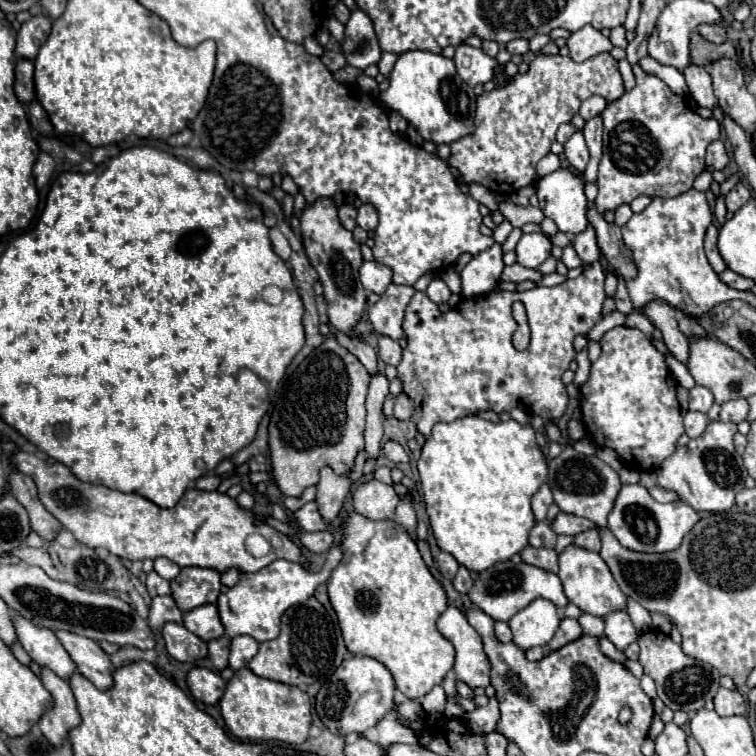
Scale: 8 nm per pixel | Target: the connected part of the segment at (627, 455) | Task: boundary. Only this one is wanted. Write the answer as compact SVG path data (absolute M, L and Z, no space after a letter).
M617 326L601 338L601 356L591 364L591 376L581 386L581 414L591 442L607 446L619 454L627 468L651 472L661 466L677 450L677 440L683 434L683 416L677 402L677 386L665 364L665 356L649 342L649 338L627 326Z

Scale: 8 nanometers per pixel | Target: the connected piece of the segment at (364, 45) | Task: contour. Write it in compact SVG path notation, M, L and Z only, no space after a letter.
M363 10L351 12L349 22L345 24L345 42L341 46L349 66L365 70L371 64L377 64L381 58L381 48L373 30L371 18Z

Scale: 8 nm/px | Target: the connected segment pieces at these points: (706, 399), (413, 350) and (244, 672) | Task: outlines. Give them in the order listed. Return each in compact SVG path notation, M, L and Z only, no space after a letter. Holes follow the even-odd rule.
M695 386L689 390L689 410L699 410L699 412L709 412L713 406L713 394L705 386Z
M593 262L583 270L581 276L577 276L575 280L565 280L559 286L553 288L537 286L527 292L491 290L473 298L461 298L461 302L447 312L441 312L439 306L431 302L425 292L415 292L403 318L407 348L403 350L403 358L397 366L397 378L403 384L403 392L415 404L411 420L417 426L417 430L425 438L429 438L431 428L437 422L453 422L457 418L465 418L485 410L501 414L501 412L511 412L513 408L521 408L529 416L541 416L545 422L557 422L567 412L567 402L569 402L561 376L575 360L573 340L575 336L585 336L603 318L601 314L605 300L603 282L605 282L603 266L601 262ZM517 300L527 306L527 318L531 328L531 342L523 352L519 352L511 342L513 332L517 330L511 306Z
M247 666L237 670L227 682L227 690L219 700L225 726L235 738L247 740L281 740L287 744L301 744L307 740L311 726L309 696L297 686L287 686L275 680L253 674Z

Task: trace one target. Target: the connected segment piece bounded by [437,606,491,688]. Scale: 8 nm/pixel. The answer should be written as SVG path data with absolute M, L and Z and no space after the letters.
M449 606L437 620L439 632L455 648L455 674L471 688L489 686L491 682L491 662L483 650L481 636L471 628L463 612Z

